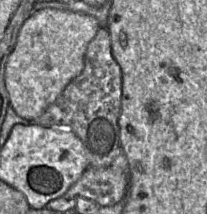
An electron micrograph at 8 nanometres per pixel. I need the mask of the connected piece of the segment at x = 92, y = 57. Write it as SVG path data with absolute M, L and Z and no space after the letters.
M100 26L87 46L82 72L63 89L56 100L34 122L43 126L63 127L72 130L81 139L88 152L89 167L108 167L120 150L118 119L121 111L121 96L121 68L112 54L110 33L105 26Z

